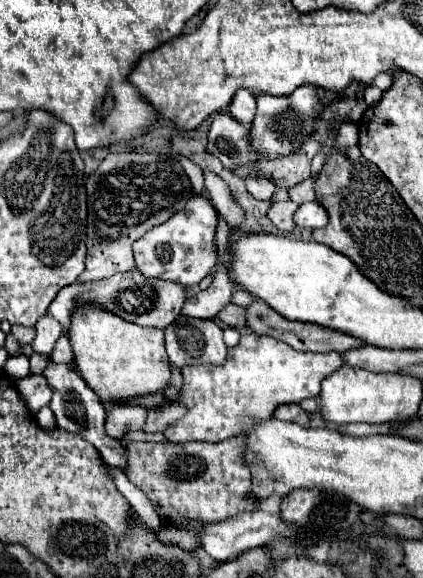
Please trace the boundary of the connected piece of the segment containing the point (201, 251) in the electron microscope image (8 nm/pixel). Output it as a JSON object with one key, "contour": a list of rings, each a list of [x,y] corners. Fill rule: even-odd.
{"contour":[[[192,196],[182,212],[176,212],[168,222],[154,226],[144,238],[134,242],[136,268],[146,278],[170,280],[184,288],[200,284],[200,280],[208,276],[218,262],[218,250],[214,244],[216,224],[218,214],[214,206],[204,196]]]}

